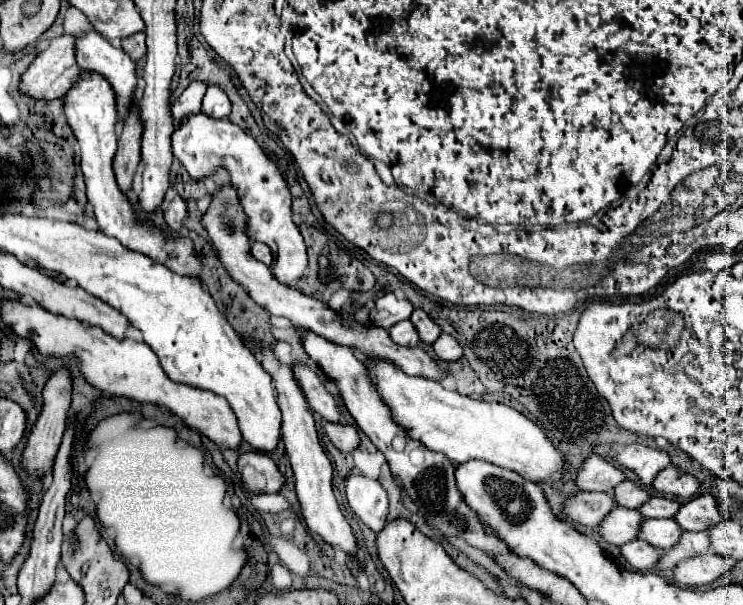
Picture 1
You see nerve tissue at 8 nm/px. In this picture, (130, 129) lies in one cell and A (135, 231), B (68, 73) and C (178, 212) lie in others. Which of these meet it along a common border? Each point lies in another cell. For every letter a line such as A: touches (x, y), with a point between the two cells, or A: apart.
A: touches (112, 164)
B: apart
C: apart

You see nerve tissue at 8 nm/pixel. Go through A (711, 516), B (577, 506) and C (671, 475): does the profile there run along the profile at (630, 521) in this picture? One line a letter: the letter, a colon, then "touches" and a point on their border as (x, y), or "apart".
A: apart
B: touches (607, 515)
C: apart

